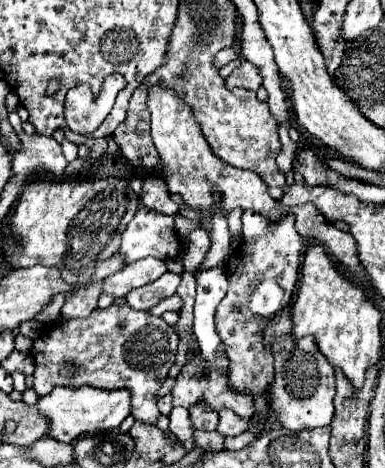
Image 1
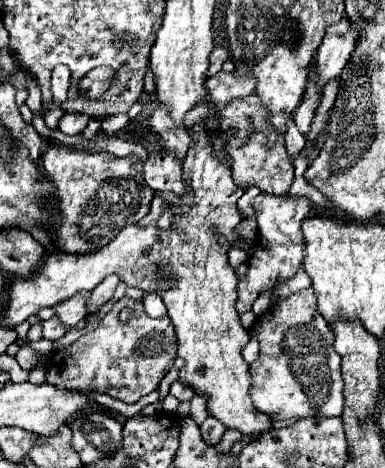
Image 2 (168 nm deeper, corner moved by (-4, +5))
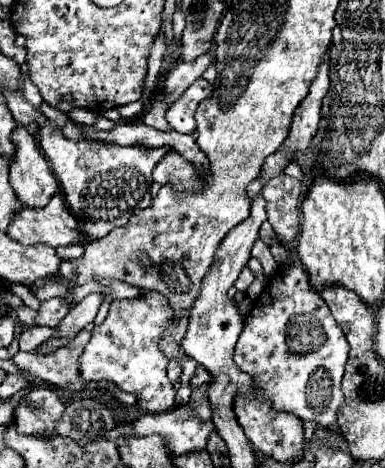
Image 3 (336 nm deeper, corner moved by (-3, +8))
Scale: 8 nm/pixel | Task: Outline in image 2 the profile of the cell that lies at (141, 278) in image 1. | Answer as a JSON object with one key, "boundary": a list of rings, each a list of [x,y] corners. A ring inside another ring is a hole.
{"boundary":[[[109,275],[107,279],[103,279],[91,293],[91,303],[89,303],[89,313],[95,313],[101,305],[105,305],[111,297],[113,297],[113,291],[115,287],[121,283],[121,277],[119,275]]]}

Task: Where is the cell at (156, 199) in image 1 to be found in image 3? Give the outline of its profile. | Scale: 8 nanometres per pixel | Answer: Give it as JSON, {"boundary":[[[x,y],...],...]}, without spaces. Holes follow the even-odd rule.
{"boundary":[[[170,150],[160,164],[154,168],[154,182],[170,184],[177,194],[202,192],[202,178],[194,170],[188,160],[182,160],[178,152]]]}

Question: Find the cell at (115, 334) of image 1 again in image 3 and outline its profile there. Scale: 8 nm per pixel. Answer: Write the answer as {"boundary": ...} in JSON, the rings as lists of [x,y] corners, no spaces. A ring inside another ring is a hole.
{"boundary":[[[146,292],[132,300],[110,304],[106,320],[92,330],[92,340],[80,356],[80,374],[84,380],[108,380],[120,390],[138,394],[138,406],[150,414],[174,408],[172,382],[166,376],[168,358],[158,350],[158,340],[172,318],[172,306],[160,292]]]}

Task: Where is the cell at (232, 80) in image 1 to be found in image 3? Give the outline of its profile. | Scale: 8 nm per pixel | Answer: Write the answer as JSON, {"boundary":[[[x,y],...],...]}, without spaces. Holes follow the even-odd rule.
{"boundary":[[[196,80],[190,88],[184,90],[184,94],[180,96],[180,100],[176,100],[168,112],[166,112],[166,122],[180,134],[192,134],[196,130],[196,122],[194,122],[194,112],[198,108],[198,104],[210,96],[212,86],[206,80]]]}

